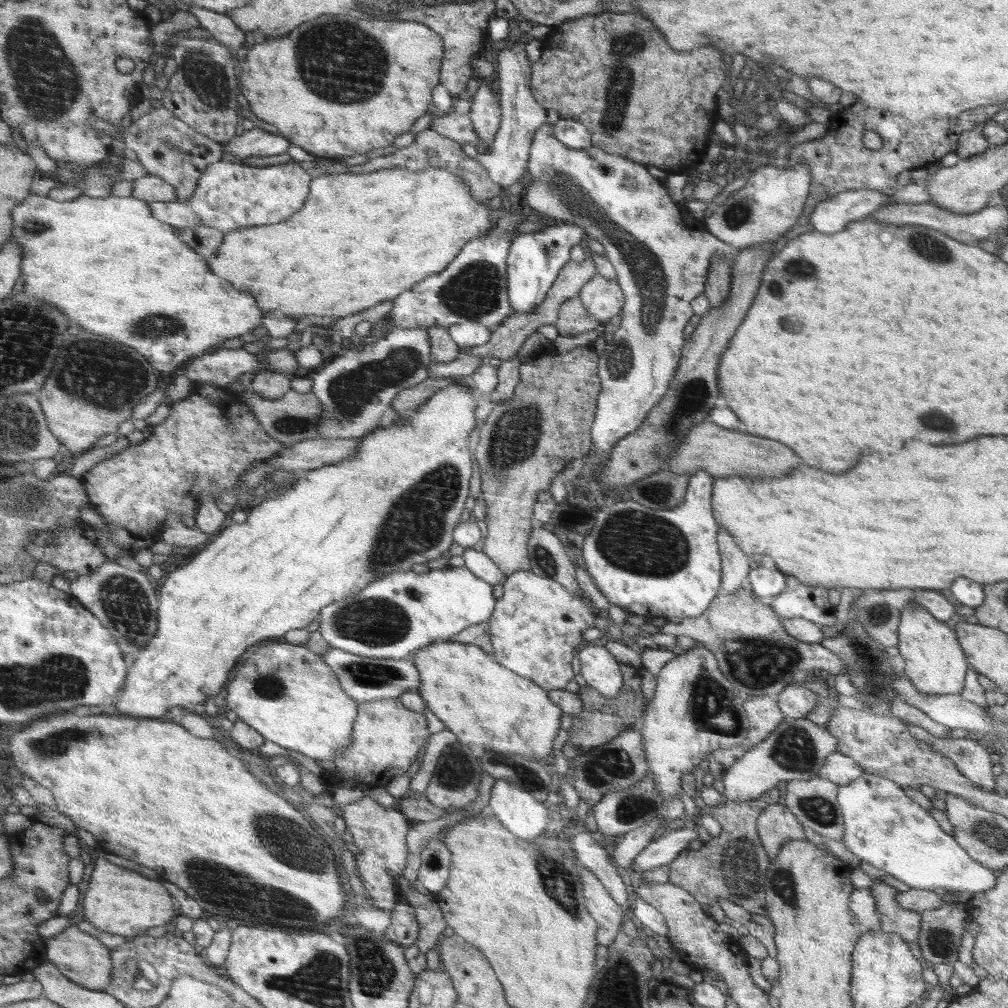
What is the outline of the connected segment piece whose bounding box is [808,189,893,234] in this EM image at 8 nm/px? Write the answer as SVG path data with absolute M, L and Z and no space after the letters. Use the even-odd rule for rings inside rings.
M852 190L820 201L809 214L808 224L812 230L822 234L832 234L842 230L849 222L867 218L872 211L882 205L893 204L889 196L876 190Z

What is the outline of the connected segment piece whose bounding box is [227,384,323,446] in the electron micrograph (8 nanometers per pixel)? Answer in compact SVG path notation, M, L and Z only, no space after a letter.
M231 384L227 387L227 390L234 393L242 402L248 404L251 412L259 418L259 424L266 430L268 437L273 440L282 442L286 446L292 446L307 439L320 438L319 424L323 406L312 391L301 394L290 389L281 398L270 400L259 396L250 389L246 392L238 392Z

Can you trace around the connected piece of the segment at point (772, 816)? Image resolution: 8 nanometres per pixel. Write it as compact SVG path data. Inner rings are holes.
M776 803L766 807L760 815L759 839L767 849L767 855L774 859L779 855L784 843L806 840L806 836L799 817L791 809Z

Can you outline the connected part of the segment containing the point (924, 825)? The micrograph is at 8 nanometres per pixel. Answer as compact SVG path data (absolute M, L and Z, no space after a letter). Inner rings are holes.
M863 772L850 784L840 785L839 803L847 826L843 843L861 861L884 870L911 888L944 888L972 894L994 890L997 878L991 869L974 860L896 781Z

